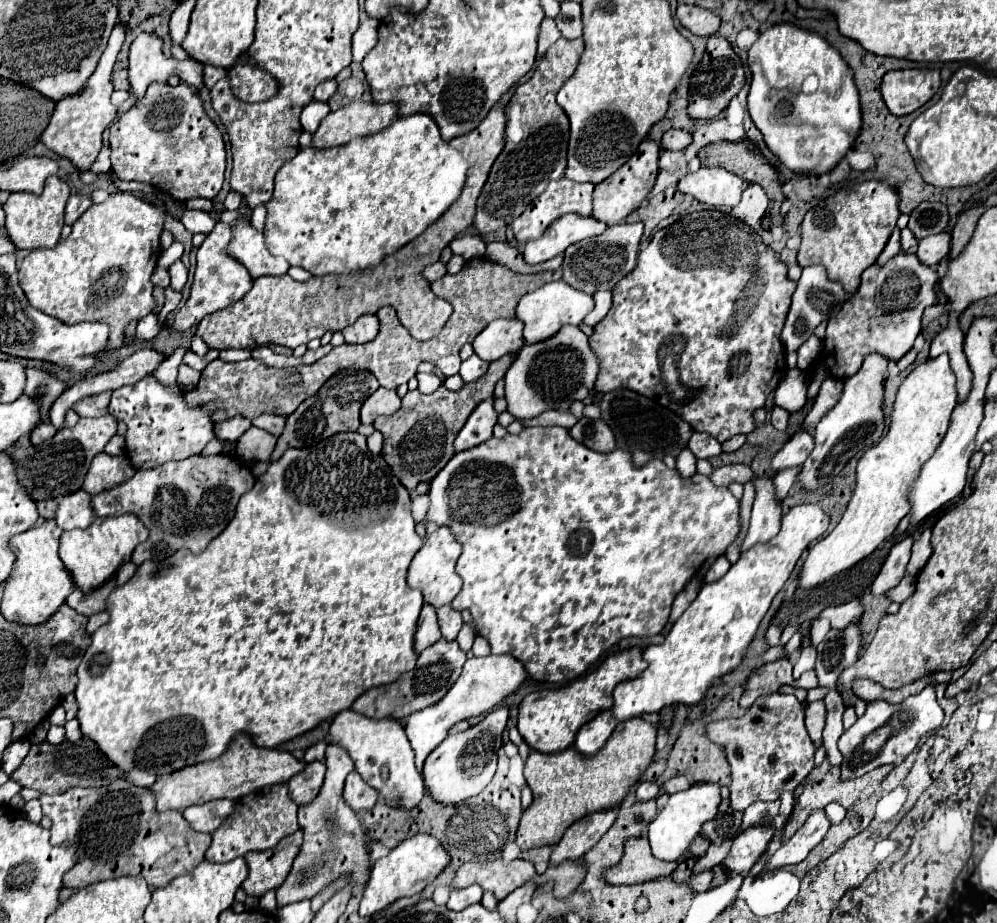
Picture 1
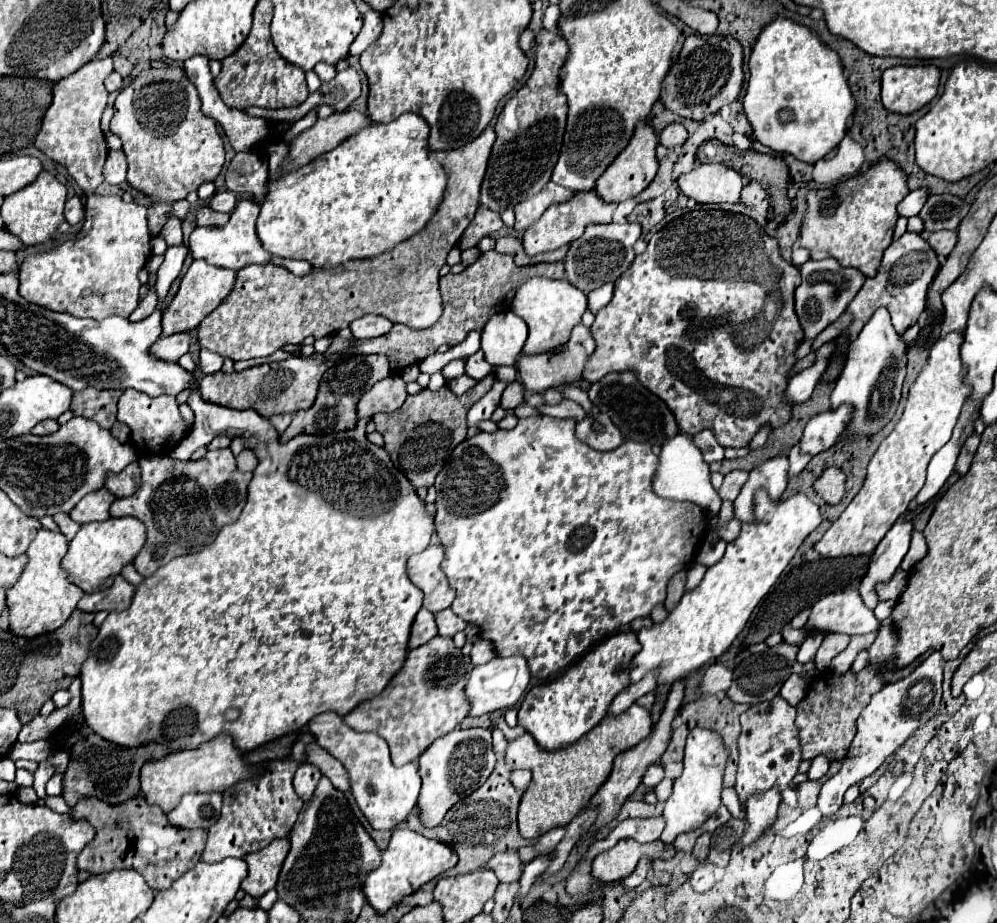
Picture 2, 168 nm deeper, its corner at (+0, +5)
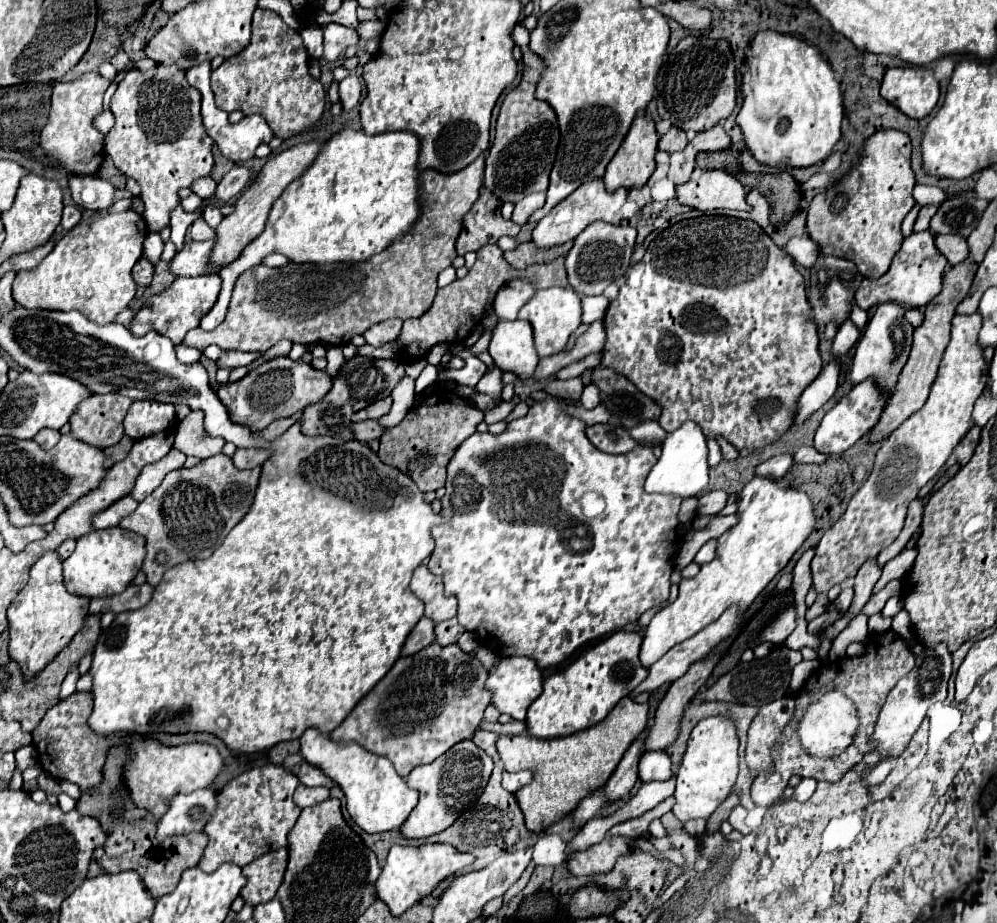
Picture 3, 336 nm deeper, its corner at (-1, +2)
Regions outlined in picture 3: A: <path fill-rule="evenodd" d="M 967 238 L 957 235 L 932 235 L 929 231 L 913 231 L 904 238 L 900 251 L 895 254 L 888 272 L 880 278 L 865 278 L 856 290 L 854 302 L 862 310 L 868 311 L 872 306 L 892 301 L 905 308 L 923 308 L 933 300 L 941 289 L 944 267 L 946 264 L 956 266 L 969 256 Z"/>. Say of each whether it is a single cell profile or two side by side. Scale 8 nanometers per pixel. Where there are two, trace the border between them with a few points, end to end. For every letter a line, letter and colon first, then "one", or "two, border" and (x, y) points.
A: two, border (935, 235), (935, 247), (949, 263)

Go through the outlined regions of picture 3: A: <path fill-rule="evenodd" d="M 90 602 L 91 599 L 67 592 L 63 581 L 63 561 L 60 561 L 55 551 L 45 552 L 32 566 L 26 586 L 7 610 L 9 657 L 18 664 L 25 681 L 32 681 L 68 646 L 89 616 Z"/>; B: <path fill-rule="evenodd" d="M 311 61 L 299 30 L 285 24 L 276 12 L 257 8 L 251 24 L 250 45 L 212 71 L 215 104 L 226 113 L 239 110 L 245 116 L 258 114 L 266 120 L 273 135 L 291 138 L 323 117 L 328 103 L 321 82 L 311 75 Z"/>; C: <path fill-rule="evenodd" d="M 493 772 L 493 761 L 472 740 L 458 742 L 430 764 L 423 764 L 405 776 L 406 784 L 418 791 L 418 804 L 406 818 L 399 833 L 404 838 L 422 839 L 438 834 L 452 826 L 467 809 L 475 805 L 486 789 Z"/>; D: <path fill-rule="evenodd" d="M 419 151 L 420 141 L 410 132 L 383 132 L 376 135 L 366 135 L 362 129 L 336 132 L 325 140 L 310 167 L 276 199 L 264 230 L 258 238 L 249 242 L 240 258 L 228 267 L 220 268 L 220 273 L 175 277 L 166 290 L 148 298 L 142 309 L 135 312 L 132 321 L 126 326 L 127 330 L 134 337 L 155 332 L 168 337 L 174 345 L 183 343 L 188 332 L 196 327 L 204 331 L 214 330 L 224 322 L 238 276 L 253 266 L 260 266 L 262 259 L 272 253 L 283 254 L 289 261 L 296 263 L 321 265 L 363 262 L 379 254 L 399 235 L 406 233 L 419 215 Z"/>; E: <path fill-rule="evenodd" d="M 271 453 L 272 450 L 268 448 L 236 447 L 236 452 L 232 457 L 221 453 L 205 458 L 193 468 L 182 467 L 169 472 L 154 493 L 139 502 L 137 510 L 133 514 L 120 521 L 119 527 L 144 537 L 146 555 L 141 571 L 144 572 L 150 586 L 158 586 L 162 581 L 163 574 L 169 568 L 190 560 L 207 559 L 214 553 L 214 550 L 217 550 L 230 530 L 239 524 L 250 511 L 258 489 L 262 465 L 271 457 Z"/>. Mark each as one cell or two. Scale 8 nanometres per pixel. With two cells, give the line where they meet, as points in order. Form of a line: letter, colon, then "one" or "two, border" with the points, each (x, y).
A: one
B: one
C: one
D: two, border (219, 273), (220, 288), (217, 298), (200, 319), (199, 326)
E: two, border (231, 457), (231, 461), (240, 469), (251, 468), (257, 465), (261, 467)

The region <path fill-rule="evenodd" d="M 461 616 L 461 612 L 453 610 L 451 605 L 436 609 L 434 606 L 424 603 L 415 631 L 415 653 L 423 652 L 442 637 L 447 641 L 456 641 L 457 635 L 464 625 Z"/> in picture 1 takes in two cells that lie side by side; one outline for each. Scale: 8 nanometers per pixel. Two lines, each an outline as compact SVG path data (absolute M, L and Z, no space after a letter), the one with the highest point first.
M424 603L417 621L414 637L414 650L416 654L423 652L432 644L442 638L439 624L437 623L436 608Z
M445 605L436 609L436 615L443 639L456 641L459 631L464 625L461 612L453 610L451 605Z

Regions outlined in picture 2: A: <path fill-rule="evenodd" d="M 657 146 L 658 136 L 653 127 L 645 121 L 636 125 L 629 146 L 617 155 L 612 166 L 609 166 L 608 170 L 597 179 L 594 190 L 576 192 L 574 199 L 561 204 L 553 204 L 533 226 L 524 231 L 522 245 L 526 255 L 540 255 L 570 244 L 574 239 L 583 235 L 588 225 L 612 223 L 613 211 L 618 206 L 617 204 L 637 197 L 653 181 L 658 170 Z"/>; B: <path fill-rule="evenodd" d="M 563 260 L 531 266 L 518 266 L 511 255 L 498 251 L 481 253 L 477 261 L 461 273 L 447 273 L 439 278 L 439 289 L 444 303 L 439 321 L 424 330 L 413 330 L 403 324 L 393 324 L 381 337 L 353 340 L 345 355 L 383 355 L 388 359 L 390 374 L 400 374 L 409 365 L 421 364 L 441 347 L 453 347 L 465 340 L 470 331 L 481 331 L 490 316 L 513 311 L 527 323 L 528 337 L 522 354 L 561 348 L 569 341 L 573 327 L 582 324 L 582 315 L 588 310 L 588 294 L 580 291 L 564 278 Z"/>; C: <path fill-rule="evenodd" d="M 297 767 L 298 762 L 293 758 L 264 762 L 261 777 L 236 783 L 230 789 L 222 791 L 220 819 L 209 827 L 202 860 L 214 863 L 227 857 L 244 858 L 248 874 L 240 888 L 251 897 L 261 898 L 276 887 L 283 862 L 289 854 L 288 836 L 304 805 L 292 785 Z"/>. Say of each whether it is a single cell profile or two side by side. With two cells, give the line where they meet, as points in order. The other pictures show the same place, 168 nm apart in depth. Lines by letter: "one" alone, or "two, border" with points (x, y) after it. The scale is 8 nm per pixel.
A: two, border (594, 189), (594, 192), (603, 201), (616, 204)
B: two, border (563, 278), (546, 278), (544, 276), (529, 278), (514, 293), (509, 306), (510, 309)
C: two, border (287, 836), (274, 838), (257, 850), (248, 852), (243, 857)

